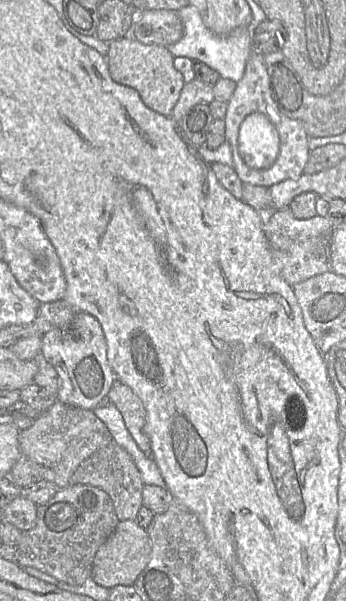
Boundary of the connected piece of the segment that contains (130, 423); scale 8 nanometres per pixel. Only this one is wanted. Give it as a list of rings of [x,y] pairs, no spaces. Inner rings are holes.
[[[119,380],[113,383],[107,396],[121,413],[125,426],[137,446],[146,455],[151,456],[150,440],[144,432],[146,411],[141,399],[129,386]]]

